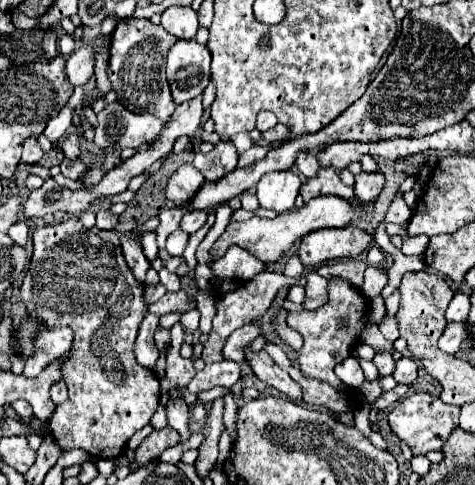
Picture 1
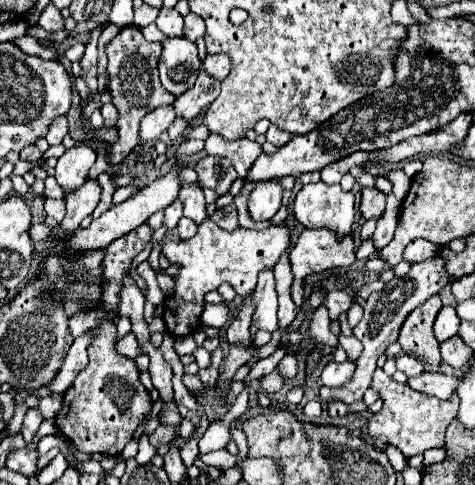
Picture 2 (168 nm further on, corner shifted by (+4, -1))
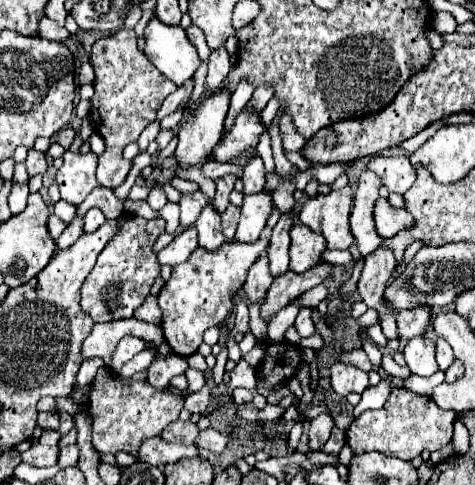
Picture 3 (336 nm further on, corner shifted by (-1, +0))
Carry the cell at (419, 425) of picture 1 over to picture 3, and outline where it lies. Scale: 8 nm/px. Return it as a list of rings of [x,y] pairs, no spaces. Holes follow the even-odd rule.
[[[392,388],[386,404],[380,410],[366,410],[350,424],[346,432],[346,444],[354,454],[380,452],[384,456],[414,460],[422,450],[438,450],[452,440],[452,424],[456,414],[452,410],[440,410],[430,396],[420,396],[406,388]]]

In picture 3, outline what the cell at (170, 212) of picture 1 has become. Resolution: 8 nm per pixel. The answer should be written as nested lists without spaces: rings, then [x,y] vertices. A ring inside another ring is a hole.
[[[200,190],[190,192],[190,194],[182,194],[182,198],[180,198],[180,226],[190,228],[198,220],[202,208],[208,202],[210,202],[210,198],[206,198]]]

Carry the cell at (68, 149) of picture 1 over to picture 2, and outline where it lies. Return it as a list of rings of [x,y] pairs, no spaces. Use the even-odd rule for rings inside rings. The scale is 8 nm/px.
[[[67,149],[55,167],[55,179],[65,189],[65,193],[75,191],[87,179],[97,153],[93,149]]]

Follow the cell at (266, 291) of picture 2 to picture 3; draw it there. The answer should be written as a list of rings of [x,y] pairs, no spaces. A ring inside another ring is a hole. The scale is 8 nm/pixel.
[[[294,208],[288,214],[282,214],[278,224],[272,228],[270,246],[268,246],[272,276],[278,276],[288,270],[288,246],[290,246],[288,230],[292,228],[292,224],[294,224]]]

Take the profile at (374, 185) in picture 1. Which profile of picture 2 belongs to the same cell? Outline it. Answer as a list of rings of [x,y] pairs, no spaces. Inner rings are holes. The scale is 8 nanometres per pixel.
[[[363,187],[361,191],[361,205],[359,205],[359,211],[365,219],[371,219],[371,217],[381,217],[381,213],[385,211],[385,195],[377,189],[377,187]]]

